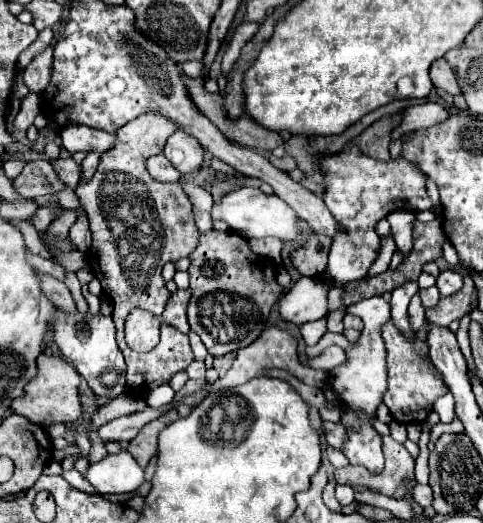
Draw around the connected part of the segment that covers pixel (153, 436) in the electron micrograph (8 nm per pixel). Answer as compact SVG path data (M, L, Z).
M178 404L176 408L168 410L168 412L162 414L160 418L148 422L148 424L140 430L140 434L138 434L134 440L130 440L130 444L126 446L126 450L130 450L130 452L134 454L134 458L138 460L138 464L148 464L150 458L158 454L158 434L160 434L160 430L164 430L164 428L166 428L168 424L172 424L174 420L188 416L190 412L192 412L192 406L188 406L188 404Z

